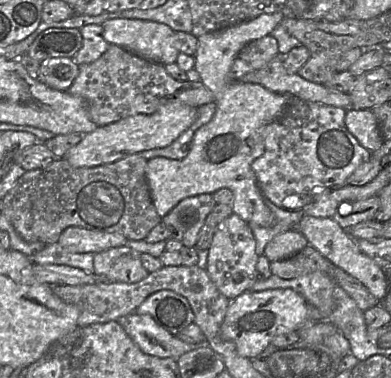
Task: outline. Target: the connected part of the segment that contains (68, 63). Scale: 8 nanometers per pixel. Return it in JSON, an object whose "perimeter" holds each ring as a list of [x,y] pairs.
{"perimeter":[[[50,58],[40,62],[38,80],[48,87],[67,91],[79,74],[79,65],[71,58]]]}

